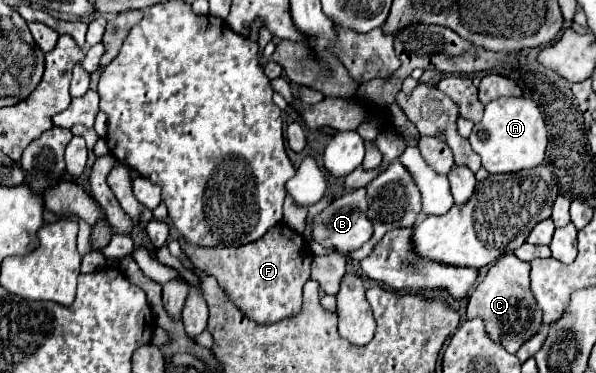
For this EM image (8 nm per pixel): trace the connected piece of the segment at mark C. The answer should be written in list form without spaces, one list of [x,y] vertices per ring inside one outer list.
[[[516,255],[500,257],[486,277],[478,283],[468,299],[468,319],[480,317],[484,329],[494,343],[500,343],[508,353],[516,353],[530,337],[534,337],[542,327],[542,311],[530,291],[530,263],[516,259]]]

